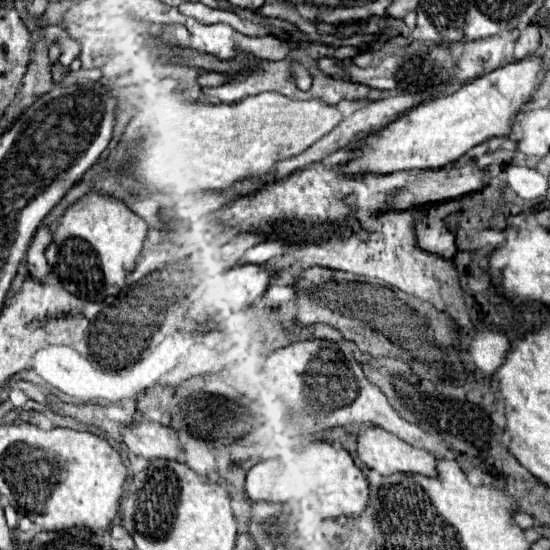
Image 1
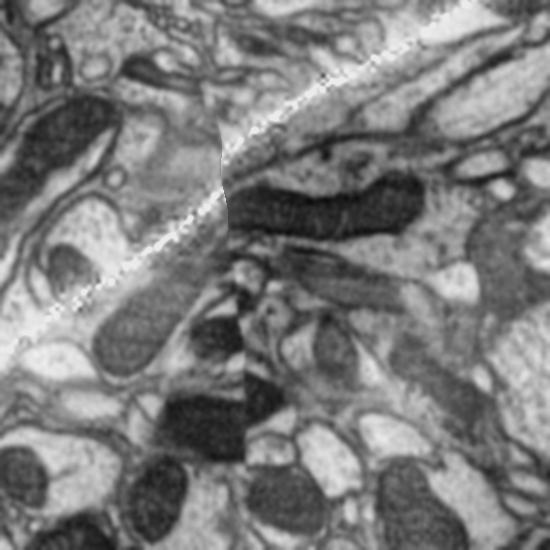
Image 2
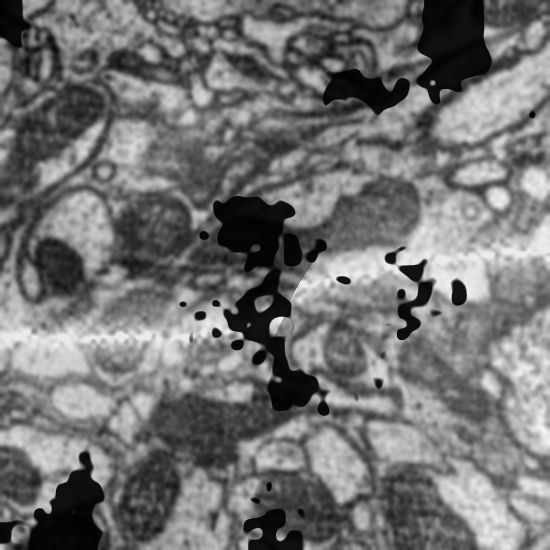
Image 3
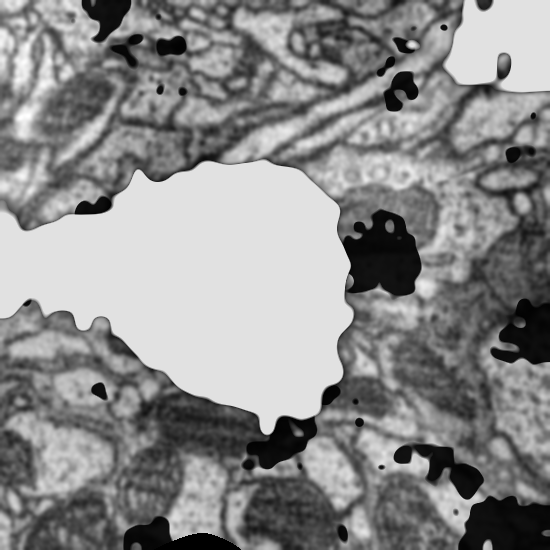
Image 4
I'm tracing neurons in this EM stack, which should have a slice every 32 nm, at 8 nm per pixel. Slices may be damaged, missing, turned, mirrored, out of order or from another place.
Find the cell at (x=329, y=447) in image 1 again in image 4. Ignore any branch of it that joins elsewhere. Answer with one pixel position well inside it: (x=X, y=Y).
(x=327, y=465)

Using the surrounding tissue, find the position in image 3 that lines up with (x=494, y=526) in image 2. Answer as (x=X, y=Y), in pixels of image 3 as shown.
(x=505, y=533)

